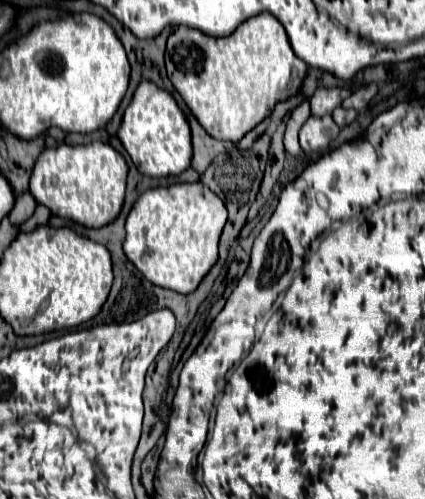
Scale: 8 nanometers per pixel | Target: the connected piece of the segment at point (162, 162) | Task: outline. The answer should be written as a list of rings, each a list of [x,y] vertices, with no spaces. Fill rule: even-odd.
[[[143,80],[135,88],[133,98],[123,112],[123,122],[117,130],[117,136],[131,156],[135,168],[145,176],[179,176],[191,164],[191,130],[181,108],[175,104],[169,92],[157,88],[149,80]]]

